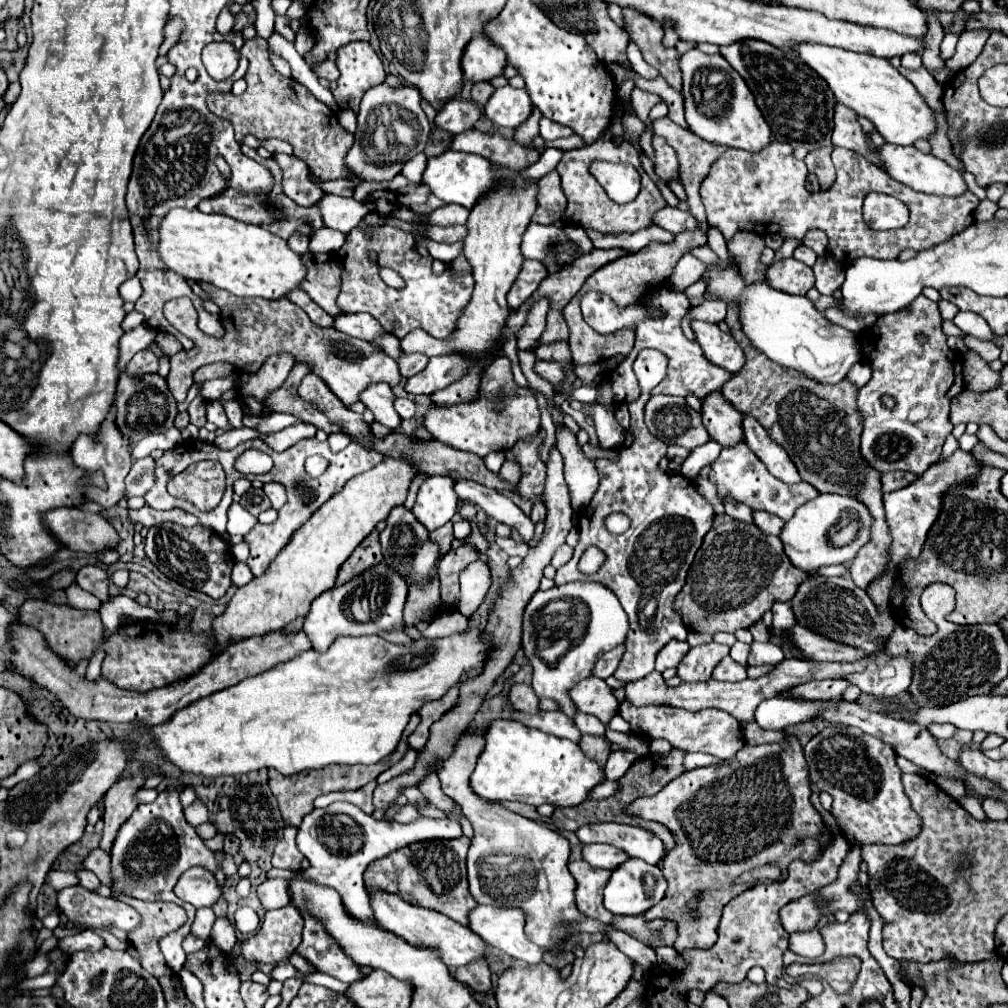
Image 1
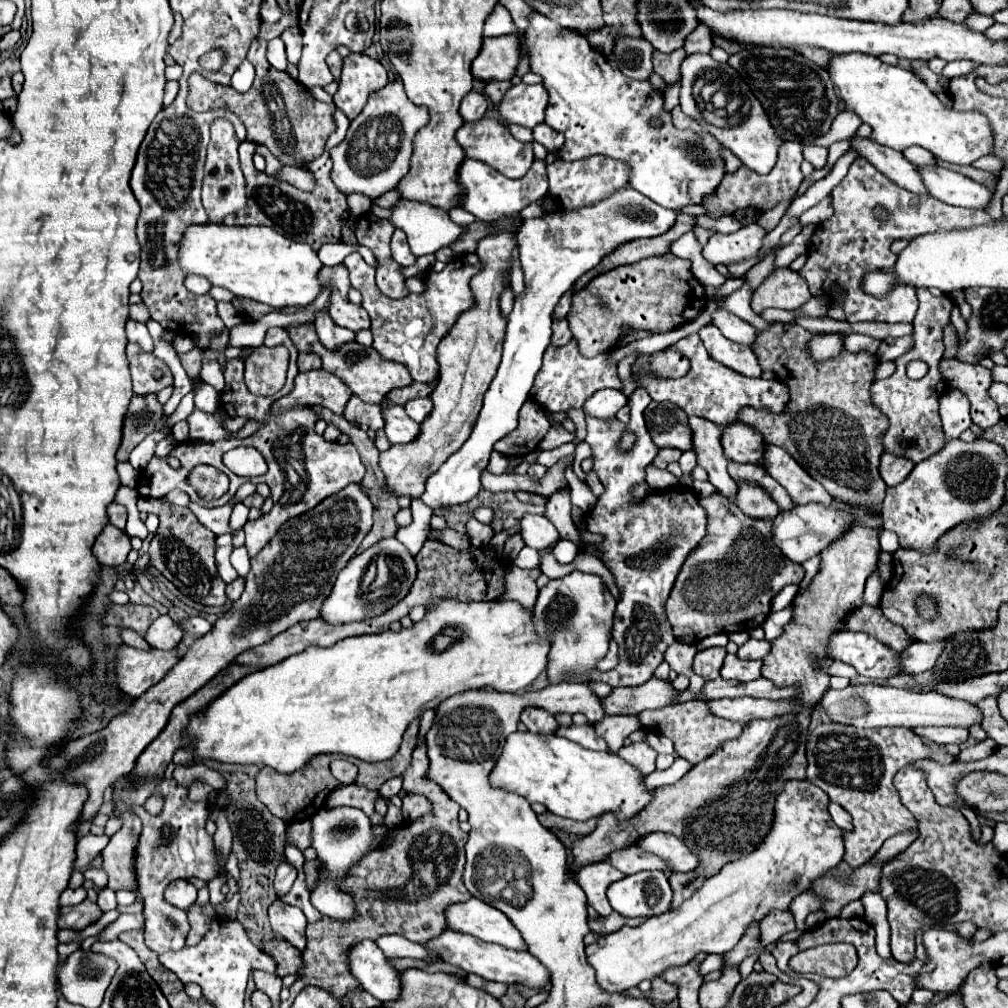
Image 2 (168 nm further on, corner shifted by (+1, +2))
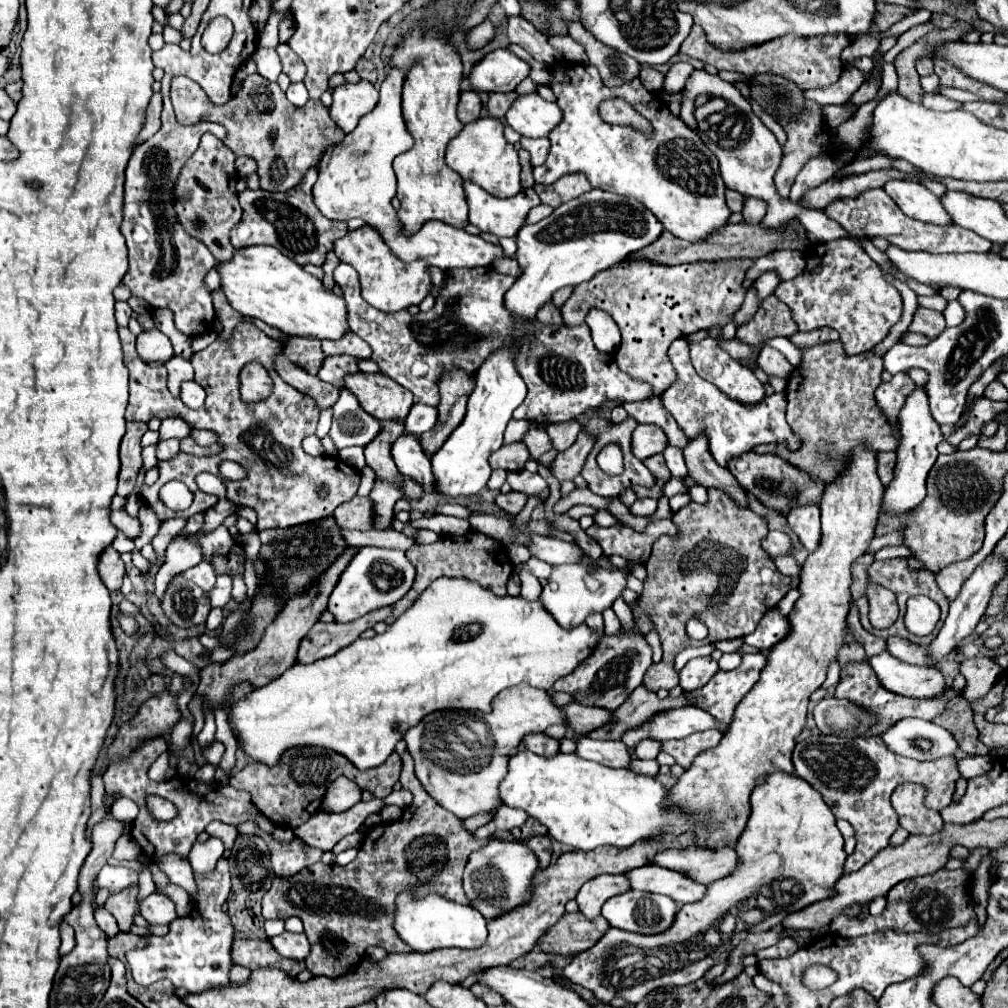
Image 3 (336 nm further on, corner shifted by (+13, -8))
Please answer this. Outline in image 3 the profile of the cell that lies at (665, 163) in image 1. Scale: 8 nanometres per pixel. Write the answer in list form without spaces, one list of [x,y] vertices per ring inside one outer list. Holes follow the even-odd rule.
[[[561,60],[553,62],[549,66],[549,88],[557,96],[557,106],[563,112],[563,120],[559,126],[555,126],[549,132],[551,140],[551,150],[543,166],[535,168],[535,182],[539,184],[553,184],[559,180],[563,174],[569,172],[585,172],[587,178],[591,180],[593,188],[601,188],[613,194],[629,196],[639,200],[647,210],[655,214],[655,218],[663,224],[665,230],[671,234],[683,238],[683,240],[701,240],[705,238],[711,230],[717,230],[719,226],[727,224],[727,218],[731,216],[731,210],[725,204],[725,192],[723,192],[723,180],[719,172],[717,158],[711,154],[711,150],[701,142],[701,138],[687,128],[681,118],[673,118],[671,112],[667,110],[667,104],[659,100],[657,96],[657,108],[655,108],[655,94],[651,94],[637,78],[629,84],[617,86],[617,88],[607,88],[601,82],[601,76],[595,66],[589,64],[571,64],[569,66]],[[609,98],[623,98],[629,102],[639,114],[643,114],[651,124],[653,124],[653,138],[645,138],[641,132],[629,128],[629,126],[613,126],[607,124],[599,116],[599,104]]]

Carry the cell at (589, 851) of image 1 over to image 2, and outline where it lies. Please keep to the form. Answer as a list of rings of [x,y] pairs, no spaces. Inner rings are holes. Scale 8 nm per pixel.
[[[637,846],[613,852],[607,858],[607,862],[615,864],[615,868],[621,870],[623,874],[635,874],[635,872],[641,872],[641,870],[659,870],[659,872],[671,874],[671,868],[661,858],[657,858],[651,852],[641,850]]]

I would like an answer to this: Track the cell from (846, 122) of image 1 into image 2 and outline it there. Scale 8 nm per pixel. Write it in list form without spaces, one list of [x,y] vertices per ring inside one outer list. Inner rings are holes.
[[[855,138],[853,148],[857,148],[863,158],[867,158],[879,172],[883,172],[901,188],[915,194],[929,194],[923,184],[923,178],[919,176],[919,170],[911,162],[907,162],[901,152],[881,146],[869,138]]]

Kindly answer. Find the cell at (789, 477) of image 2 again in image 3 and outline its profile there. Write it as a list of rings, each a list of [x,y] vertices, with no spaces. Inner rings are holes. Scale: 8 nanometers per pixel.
[[[805,504],[795,506],[785,514],[791,530],[799,536],[801,544],[811,552],[819,544],[819,506],[817,504]]]

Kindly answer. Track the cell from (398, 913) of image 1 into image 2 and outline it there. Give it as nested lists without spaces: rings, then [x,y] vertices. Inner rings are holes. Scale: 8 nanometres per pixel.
[[[443,930],[443,934],[435,940],[431,940],[425,948],[439,952],[443,962],[461,966],[463,970],[477,974],[485,980],[493,980],[493,982],[523,984],[527,988],[545,988],[549,984],[549,978],[551,978],[551,972],[535,956],[531,956],[527,950],[511,950],[511,948],[505,948],[499,944],[483,942],[475,936],[453,932],[453,930]]]

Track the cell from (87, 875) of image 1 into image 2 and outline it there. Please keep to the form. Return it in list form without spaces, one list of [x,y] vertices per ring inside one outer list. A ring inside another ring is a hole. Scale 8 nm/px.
[[[103,888],[103,890],[99,892],[99,896],[97,896],[97,904],[99,904],[99,908],[101,908],[103,912],[107,912],[107,910],[115,910],[115,908],[117,908],[115,892],[113,892],[111,888]]]

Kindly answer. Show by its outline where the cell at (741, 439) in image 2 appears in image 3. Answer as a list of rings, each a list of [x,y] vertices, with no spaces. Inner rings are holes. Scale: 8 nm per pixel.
[[[745,452],[729,460],[729,472],[739,480],[739,484],[749,494],[753,494],[767,508],[773,508],[779,512],[787,510],[787,506],[795,506],[795,502],[819,502],[825,490],[825,486],[819,486],[819,482],[811,482],[811,478],[803,478],[801,470],[795,470],[789,462],[781,460],[775,454]]]

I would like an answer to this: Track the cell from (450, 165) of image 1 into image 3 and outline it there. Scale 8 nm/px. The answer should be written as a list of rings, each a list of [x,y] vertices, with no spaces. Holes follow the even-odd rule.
[[[463,182],[463,188],[469,204],[469,222],[481,232],[491,232],[499,238],[513,238],[523,226],[527,212],[541,204],[533,188],[523,188],[511,198],[495,198],[473,182]]]

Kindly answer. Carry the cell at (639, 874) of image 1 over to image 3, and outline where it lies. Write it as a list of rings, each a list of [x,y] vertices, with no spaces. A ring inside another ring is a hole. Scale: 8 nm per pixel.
[[[627,890],[603,904],[601,914],[613,928],[637,934],[659,934],[667,930],[677,914],[677,902],[663,894]]]

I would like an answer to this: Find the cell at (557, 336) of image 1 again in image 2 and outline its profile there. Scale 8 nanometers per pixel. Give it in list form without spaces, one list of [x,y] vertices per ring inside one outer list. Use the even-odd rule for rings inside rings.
[[[569,288],[569,290],[567,290],[567,294],[563,294],[563,296],[561,296],[561,300],[559,300],[559,304],[557,304],[555,312],[553,312],[555,316],[559,316],[559,318],[561,318],[561,316],[565,316],[565,314],[569,312],[569,308],[571,308],[571,296],[573,296],[573,288]]]

